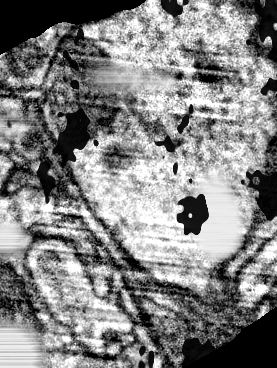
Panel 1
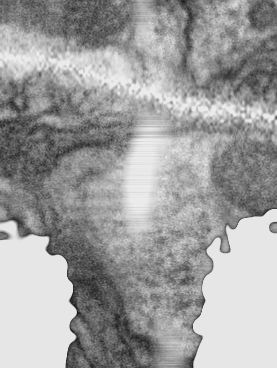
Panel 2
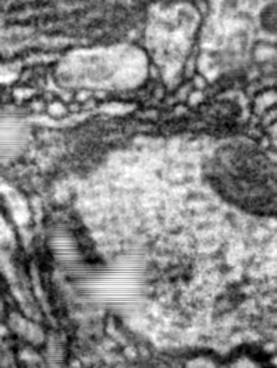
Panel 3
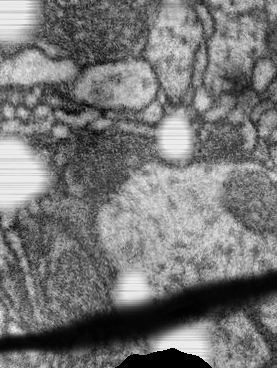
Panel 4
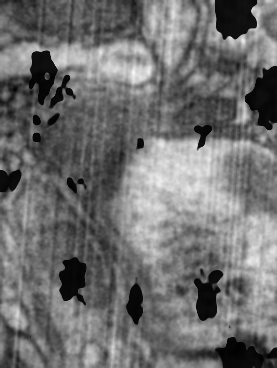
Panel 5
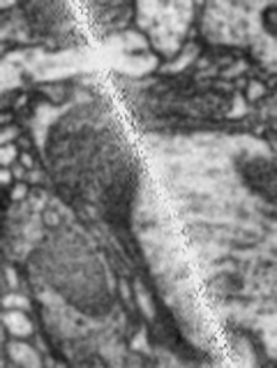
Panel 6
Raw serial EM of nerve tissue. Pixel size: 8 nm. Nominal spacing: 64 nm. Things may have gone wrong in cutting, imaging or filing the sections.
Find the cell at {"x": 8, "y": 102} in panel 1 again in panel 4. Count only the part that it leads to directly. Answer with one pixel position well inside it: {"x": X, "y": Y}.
{"x": 270, "y": 119}

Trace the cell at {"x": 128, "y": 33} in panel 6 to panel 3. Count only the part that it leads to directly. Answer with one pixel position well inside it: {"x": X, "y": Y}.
{"x": 124, "y": 66}

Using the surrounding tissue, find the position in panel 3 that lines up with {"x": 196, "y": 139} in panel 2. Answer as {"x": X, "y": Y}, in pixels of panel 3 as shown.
{"x": 185, "y": 140}

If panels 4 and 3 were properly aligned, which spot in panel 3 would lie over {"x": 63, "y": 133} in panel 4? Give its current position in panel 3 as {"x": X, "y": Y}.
{"x": 58, "y": 112}

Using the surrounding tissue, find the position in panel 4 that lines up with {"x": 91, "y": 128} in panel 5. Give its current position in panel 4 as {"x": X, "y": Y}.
{"x": 96, "y": 149}

